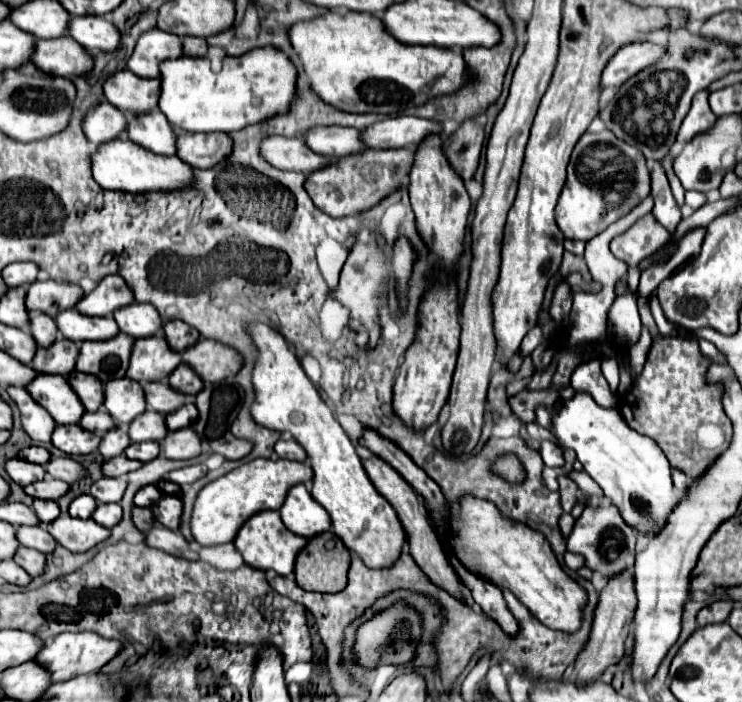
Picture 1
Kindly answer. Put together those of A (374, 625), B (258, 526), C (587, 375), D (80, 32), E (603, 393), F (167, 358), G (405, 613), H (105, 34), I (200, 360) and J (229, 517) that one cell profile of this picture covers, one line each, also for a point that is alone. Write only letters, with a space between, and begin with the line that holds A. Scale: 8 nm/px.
A G
B
C E
D H
F
I
J

